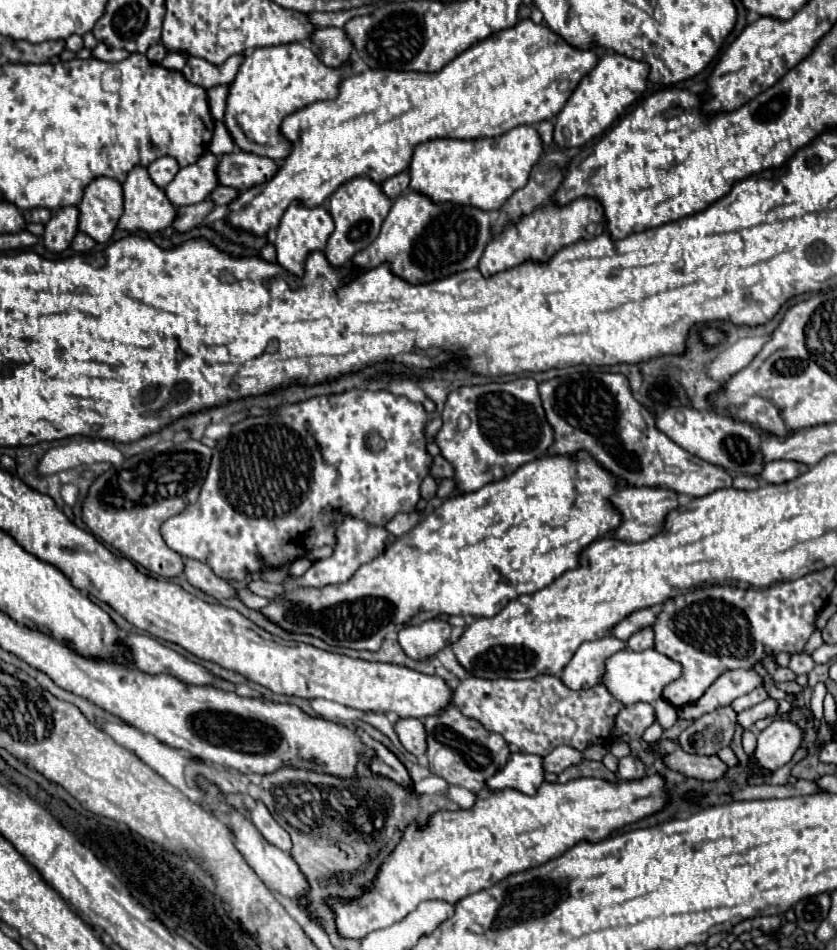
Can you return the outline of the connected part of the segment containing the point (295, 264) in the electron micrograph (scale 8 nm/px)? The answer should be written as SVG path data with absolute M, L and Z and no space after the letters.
M293 202L277 228L277 238L275 238L275 248L277 248L277 262L287 270L293 272L297 276L303 276L303 262L307 258L307 254L311 254L313 250L323 250L327 244L327 238L333 232L333 218L331 214L323 208L323 206L315 206L315 208L307 208L301 202Z

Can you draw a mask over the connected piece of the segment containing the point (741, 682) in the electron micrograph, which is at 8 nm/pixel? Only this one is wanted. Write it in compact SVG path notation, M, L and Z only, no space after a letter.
M729 670L727 674L721 674L697 702L683 704L679 708L679 716L681 720L697 720L721 706L729 706L735 698L759 686L761 678L753 670Z

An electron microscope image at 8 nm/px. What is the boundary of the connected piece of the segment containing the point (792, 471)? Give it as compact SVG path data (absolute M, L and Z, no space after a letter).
M775 460L775 462L767 462L765 470L763 470L763 480L771 482L771 484L783 484L789 482L793 478L797 478L799 474L803 474L809 466L801 464L801 462L793 462L793 460Z

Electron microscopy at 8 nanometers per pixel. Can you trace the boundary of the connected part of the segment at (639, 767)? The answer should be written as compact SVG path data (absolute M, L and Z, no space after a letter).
M625 756L619 760L619 776L623 780L635 780L635 778L643 778L645 776L645 764L641 762L641 758L637 756Z

